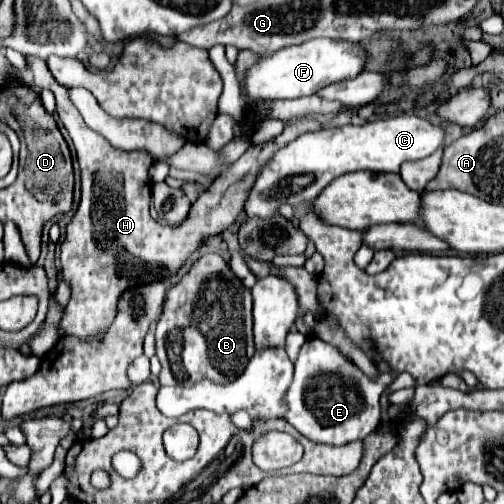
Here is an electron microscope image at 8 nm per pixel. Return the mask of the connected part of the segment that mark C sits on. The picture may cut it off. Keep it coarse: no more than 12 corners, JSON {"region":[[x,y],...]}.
{"region":[[418,115],[304,133],[244,203],[270,217],[362,169],[400,173],[444,147]]}

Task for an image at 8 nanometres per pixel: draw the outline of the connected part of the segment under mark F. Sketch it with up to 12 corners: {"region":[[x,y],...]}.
{"region":[[312,39],[262,57],[250,99],[298,99],[358,77],[360,43]]}

